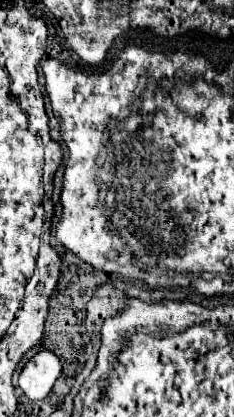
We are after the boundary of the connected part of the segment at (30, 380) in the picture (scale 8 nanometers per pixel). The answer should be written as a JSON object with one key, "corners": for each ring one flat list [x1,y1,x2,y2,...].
{"corners":[[38,351,22,369,18,385,32,401,44,399,62,371,60,359,52,351]]}

